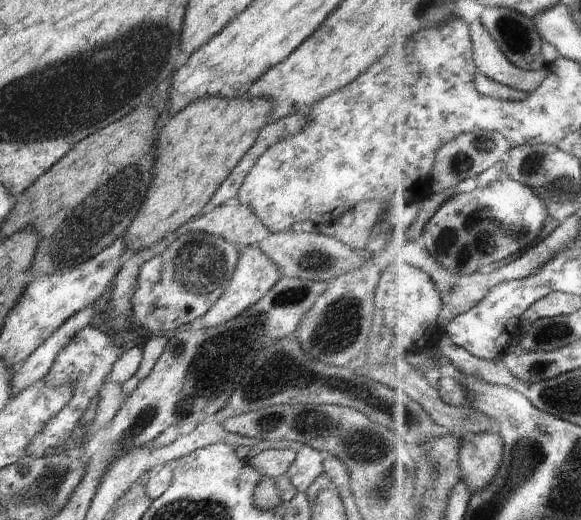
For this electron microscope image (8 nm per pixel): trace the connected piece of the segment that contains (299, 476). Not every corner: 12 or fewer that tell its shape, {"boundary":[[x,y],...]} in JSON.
{"boundary":[[307,444],[285,474],[305,492],[324,473],[323,453]]}

